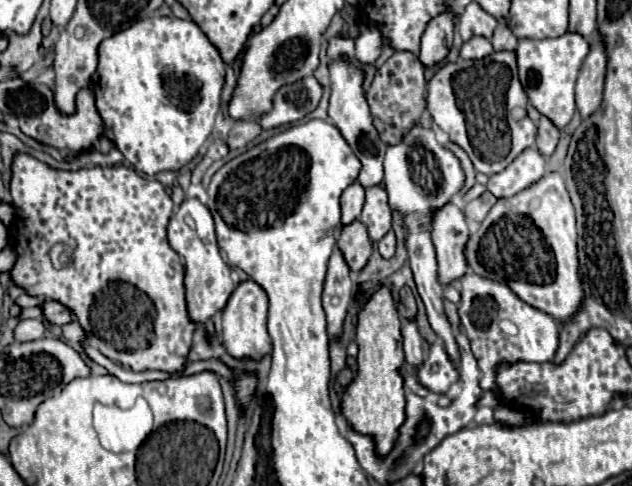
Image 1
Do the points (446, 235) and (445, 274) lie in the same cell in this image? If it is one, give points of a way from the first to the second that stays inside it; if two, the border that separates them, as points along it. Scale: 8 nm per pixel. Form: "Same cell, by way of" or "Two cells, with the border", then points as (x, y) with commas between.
Same cell, by way of (443, 255)

